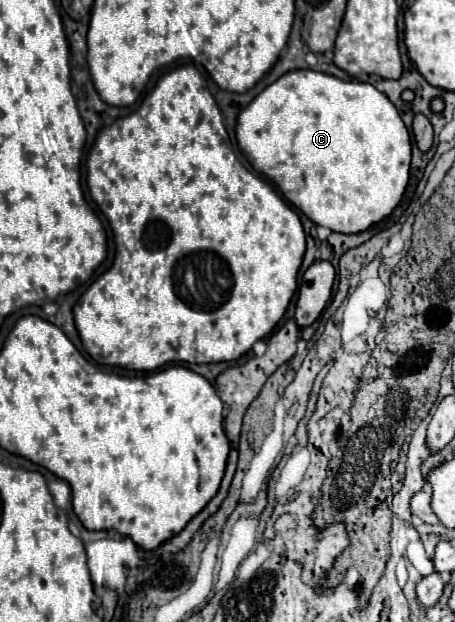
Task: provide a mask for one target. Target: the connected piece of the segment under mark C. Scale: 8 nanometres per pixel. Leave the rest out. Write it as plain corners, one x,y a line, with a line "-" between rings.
295,70
289,74
283,74
277,82
273,82
271,86
267,86
239,116
237,116
237,144
241,148
241,152
247,154
249,164
253,166
255,172
263,174
265,178
269,178
271,182
275,182
275,186
281,190
281,194
285,199
298,208
311,222
315,222
317,226
327,226
333,232
341,232
341,234
359,234
365,232
367,228
379,224
381,220
385,220
387,216
391,216
391,212
397,208
397,204
401,202
407,182
410,179
411,164
411,138
407,132
397,108
393,106
393,102
379,92
375,86
371,84
363,84
363,82
343,82
335,76
323,74
323,72
315,72
315,70

